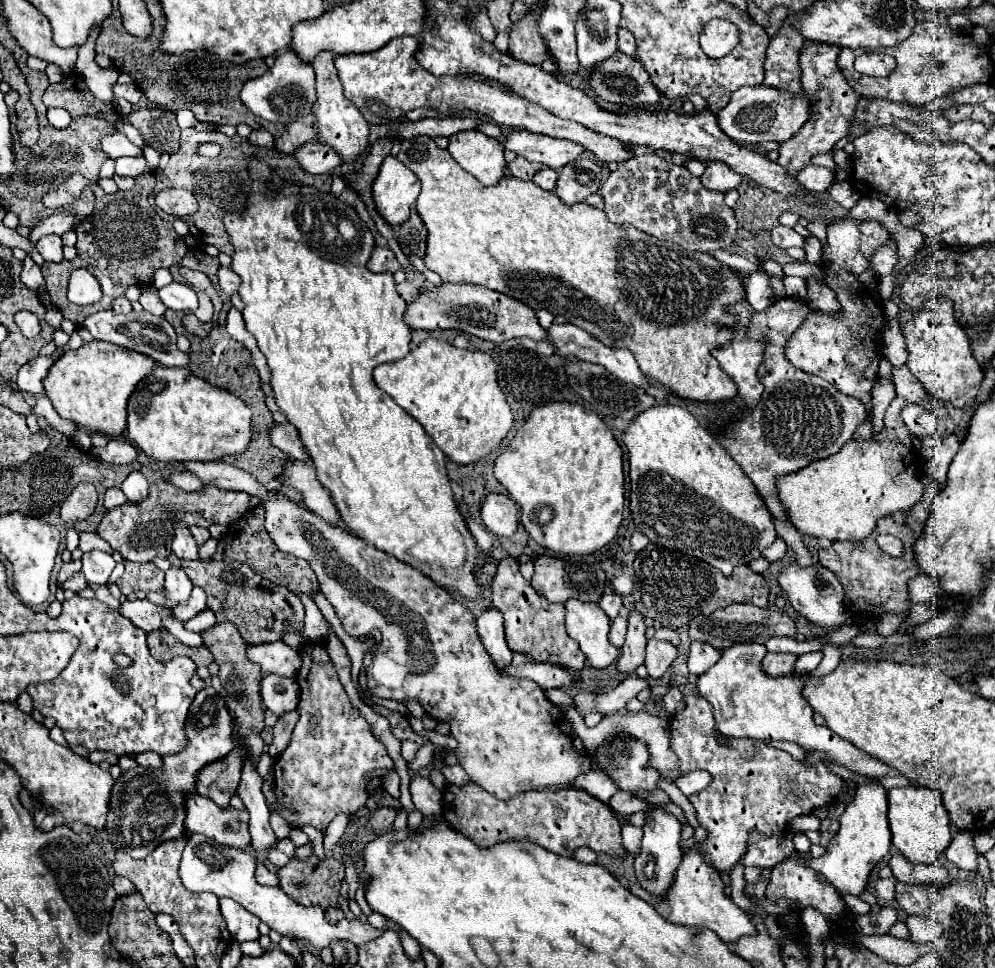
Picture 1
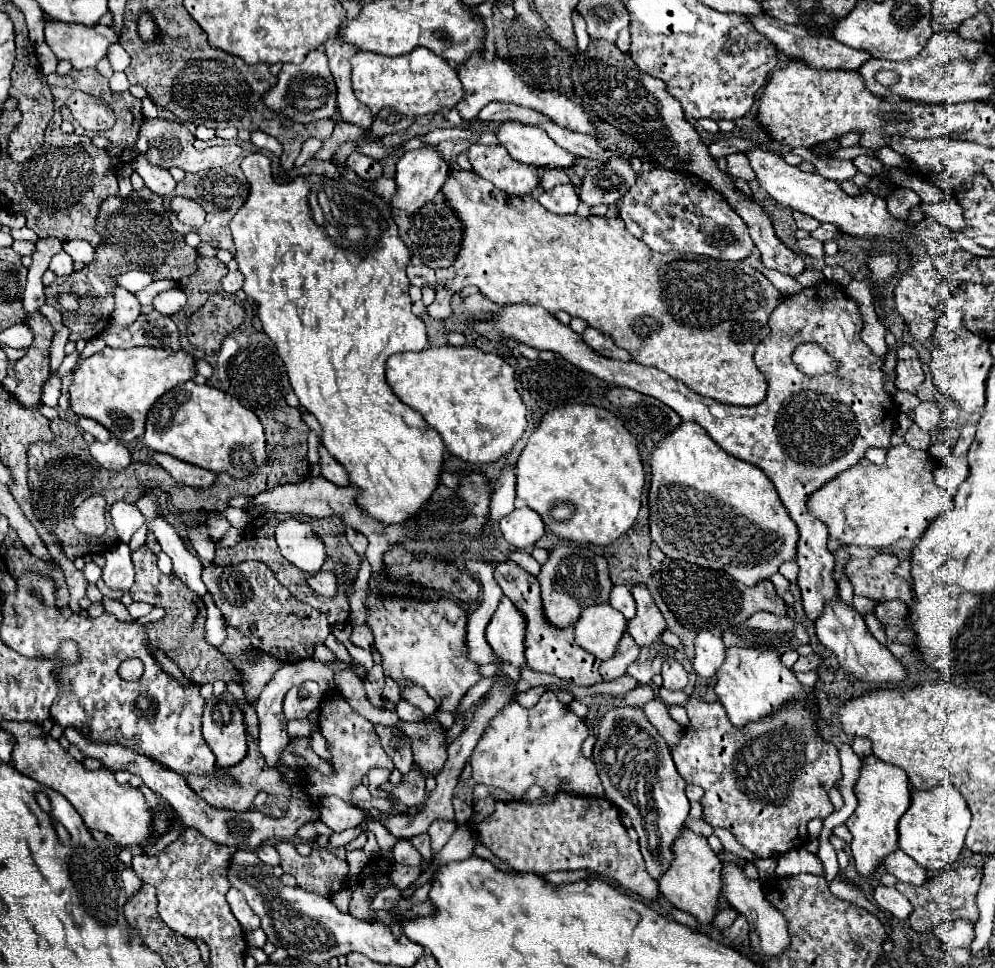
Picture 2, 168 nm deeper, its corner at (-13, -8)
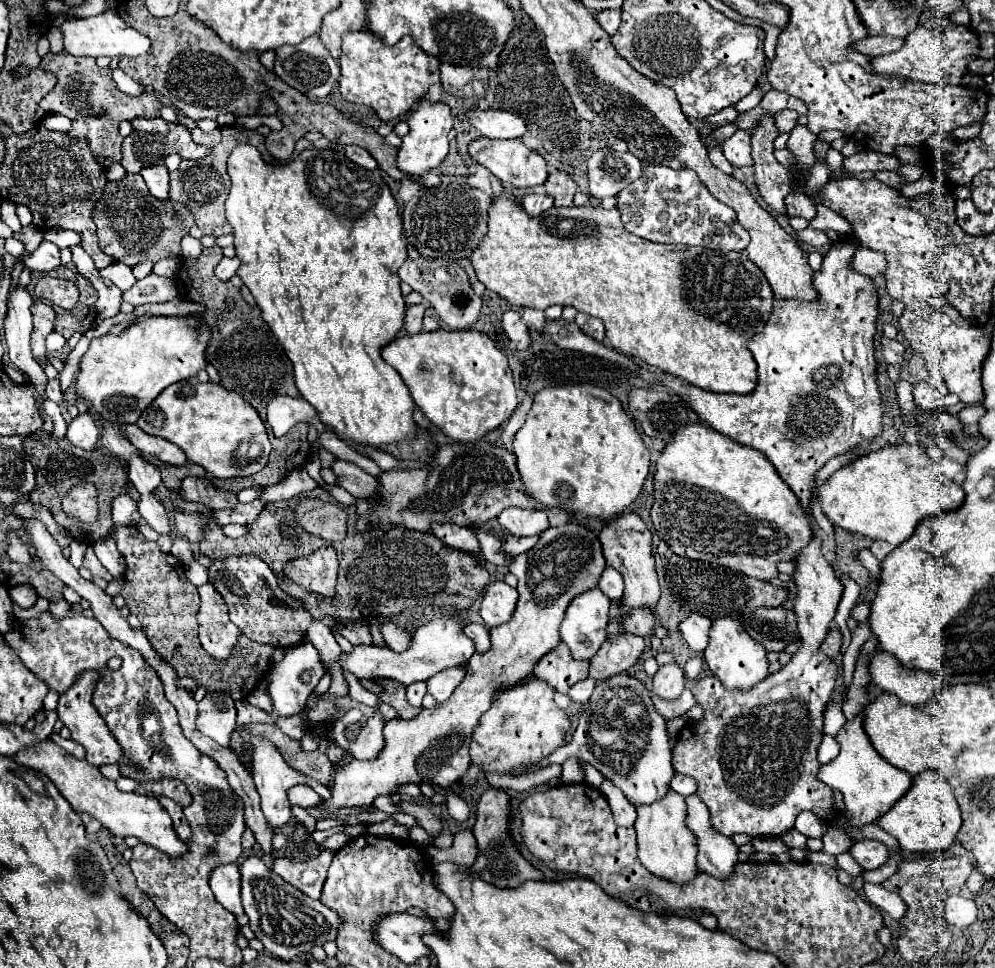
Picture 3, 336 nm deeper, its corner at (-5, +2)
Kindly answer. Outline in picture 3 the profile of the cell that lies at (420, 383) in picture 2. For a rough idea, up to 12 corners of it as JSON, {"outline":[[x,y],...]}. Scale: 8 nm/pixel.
{"outline":[[475,329],[401,335],[381,357],[455,441],[517,407],[507,357]]}

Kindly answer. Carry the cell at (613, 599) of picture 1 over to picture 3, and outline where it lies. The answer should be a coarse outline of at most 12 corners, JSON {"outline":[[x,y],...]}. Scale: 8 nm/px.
{"outline":[[607,567],[599,579],[601,589],[611,601],[621,599],[621,573]]}

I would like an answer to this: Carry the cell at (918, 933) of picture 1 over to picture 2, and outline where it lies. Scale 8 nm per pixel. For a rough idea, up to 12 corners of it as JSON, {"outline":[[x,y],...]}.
{"outline":[[967,919],[945,921],[935,933],[949,947],[969,947],[975,939]]}

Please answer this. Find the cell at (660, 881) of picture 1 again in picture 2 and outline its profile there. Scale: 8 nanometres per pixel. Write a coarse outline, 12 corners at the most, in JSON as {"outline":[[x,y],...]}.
{"outline":[[639,707],[599,719],[593,763],[659,879],[687,783]]}

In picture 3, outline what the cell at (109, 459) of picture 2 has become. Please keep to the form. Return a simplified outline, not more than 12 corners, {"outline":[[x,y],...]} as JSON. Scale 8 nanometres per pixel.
{"outline":[[89,413],[69,423],[65,437],[75,447],[93,451],[99,429]]}

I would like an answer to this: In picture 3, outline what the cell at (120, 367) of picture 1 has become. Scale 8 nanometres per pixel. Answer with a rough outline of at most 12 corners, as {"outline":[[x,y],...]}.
{"outline":[[143,317],[91,341],[77,397],[133,425],[205,369],[193,317]]}

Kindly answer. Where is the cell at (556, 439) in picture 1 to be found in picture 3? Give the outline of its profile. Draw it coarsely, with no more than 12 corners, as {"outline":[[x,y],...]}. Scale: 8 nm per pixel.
{"outline":[[535,395],[513,441],[543,507],[611,519],[649,473],[617,397]]}

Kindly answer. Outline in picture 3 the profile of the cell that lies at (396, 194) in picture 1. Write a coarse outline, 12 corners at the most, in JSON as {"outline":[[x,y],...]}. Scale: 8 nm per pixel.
{"outline":[[423,101],[407,115],[397,167],[419,177],[449,153],[449,107]]}

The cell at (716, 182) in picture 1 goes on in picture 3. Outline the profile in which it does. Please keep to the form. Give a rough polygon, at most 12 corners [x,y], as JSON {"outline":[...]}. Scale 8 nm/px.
{"outline":[[735,131],[723,145],[733,167],[753,167],[751,135]]}

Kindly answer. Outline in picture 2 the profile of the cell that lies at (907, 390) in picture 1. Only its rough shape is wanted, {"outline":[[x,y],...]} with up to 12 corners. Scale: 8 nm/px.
{"outline":[[919,359],[897,361],[897,389],[917,393],[923,383]]}

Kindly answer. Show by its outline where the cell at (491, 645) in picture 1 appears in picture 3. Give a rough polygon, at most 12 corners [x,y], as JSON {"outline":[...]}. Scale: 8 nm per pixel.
{"outline":[[505,581],[485,589],[481,617],[493,629],[511,619],[517,589]]}

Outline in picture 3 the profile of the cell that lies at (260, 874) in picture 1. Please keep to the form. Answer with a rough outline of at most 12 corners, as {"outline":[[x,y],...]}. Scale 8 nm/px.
{"outline":[[321,851],[309,863],[277,857],[273,871],[319,899],[337,851]]}

